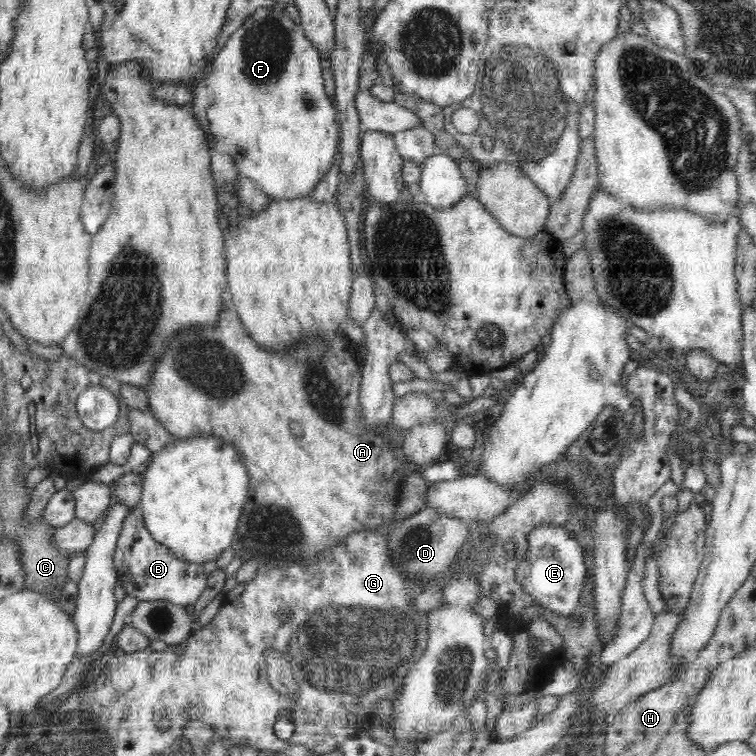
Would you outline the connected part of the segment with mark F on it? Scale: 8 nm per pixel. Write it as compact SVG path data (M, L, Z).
M268 7L268 12L254 12L229 36L230 40L217 52L211 70L208 90L210 100L208 103L208 122L211 133L214 135L213 147L220 154L227 154L235 164L237 171L242 177L253 180L254 183L268 196L274 199L297 199L312 192L319 180L331 168L332 163L338 162L338 147L340 140L339 123L337 122L337 110L332 105L332 100L324 91L324 78L322 78L322 66L320 65L320 52L310 43L302 28L289 18L280 14L278 7Z

